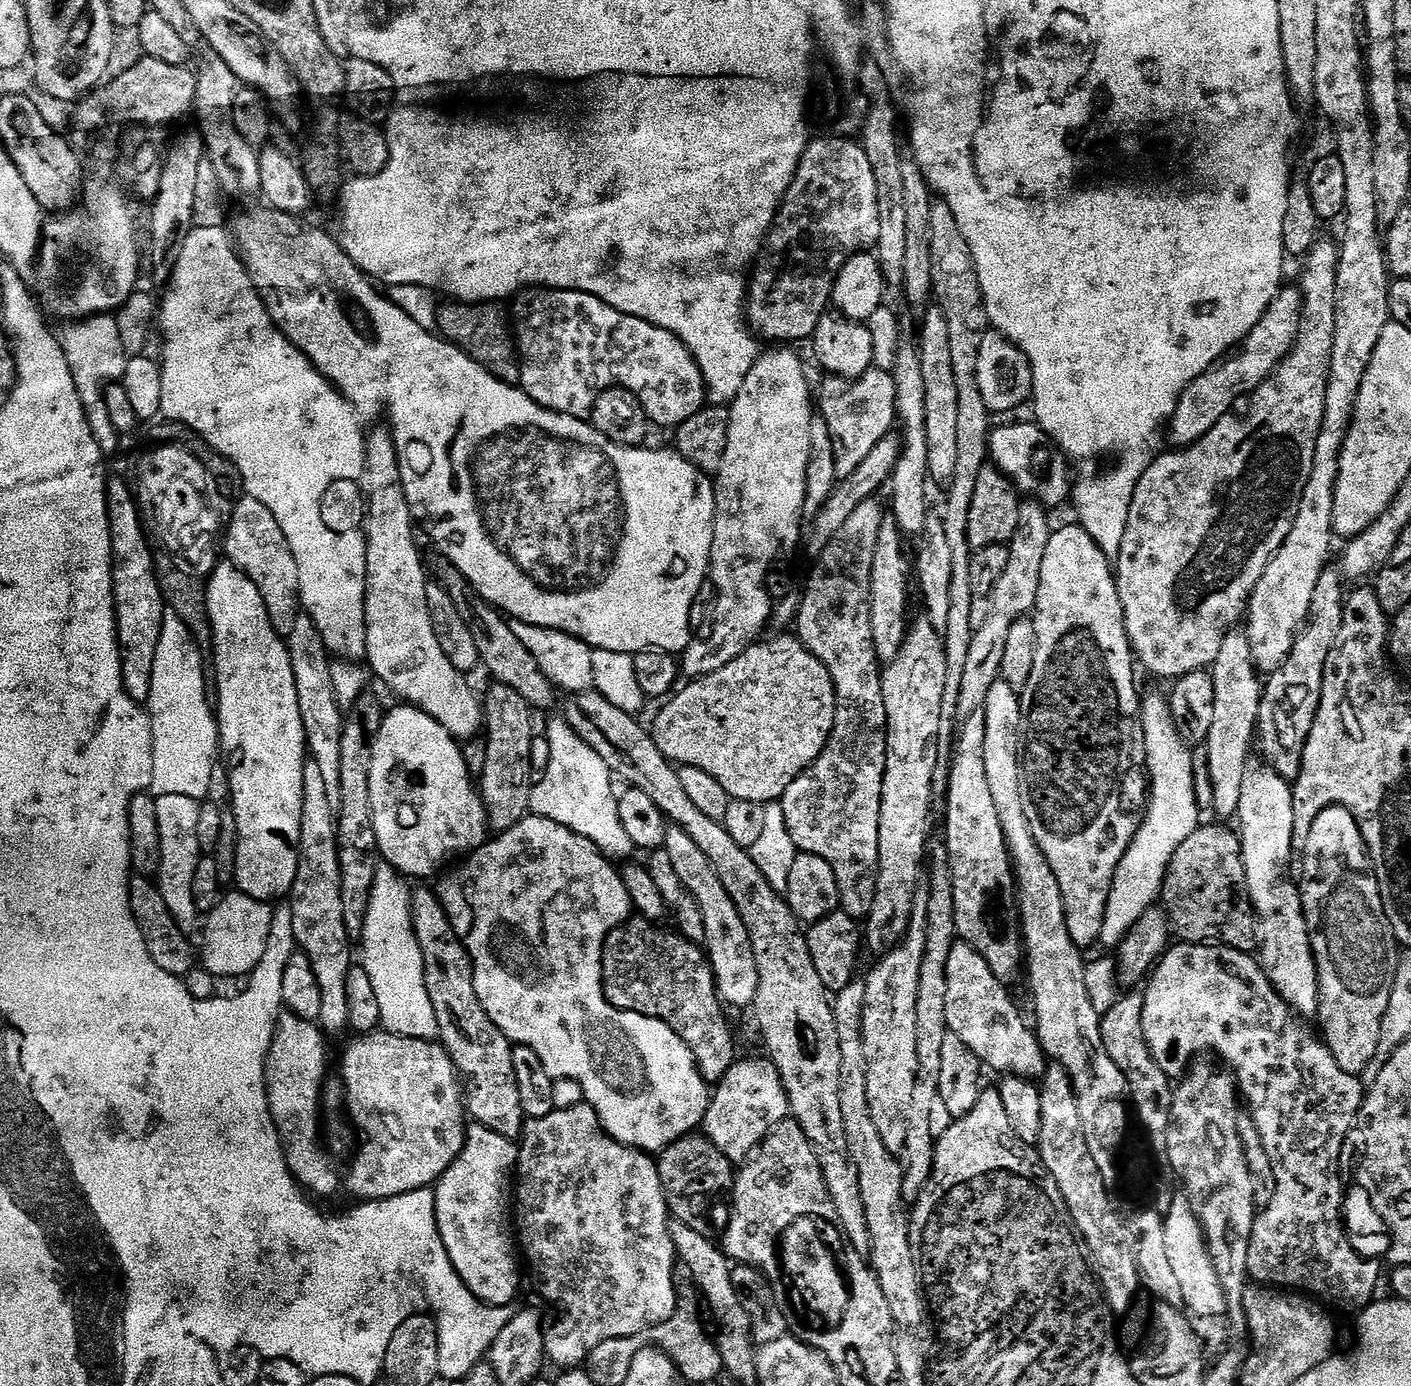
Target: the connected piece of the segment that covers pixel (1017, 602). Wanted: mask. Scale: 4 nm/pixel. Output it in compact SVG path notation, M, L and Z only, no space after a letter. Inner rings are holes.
M1021 503L1018 528L1008 544L1010 562L1006 562L1006 574L1002 574L1002 578L998 578L998 586L994 586L992 609L979 621L972 633L970 655L966 658L966 674L962 674L962 690L956 707L961 717L983 709L986 694L990 694L990 686L1001 679L1002 653L1006 651L1006 634L1010 634L1010 626L1025 619L1036 607L1038 586L1042 578L1042 558L1046 558L1046 546L1050 546L1054 531L1054 524L1048 521L1047 515L1049 513L1042 504Z

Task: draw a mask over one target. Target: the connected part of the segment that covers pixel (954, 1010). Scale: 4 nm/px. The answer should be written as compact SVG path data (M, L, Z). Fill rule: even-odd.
M958 942L950 952L950 962L946 962L946 1022L948 1031L953 1036L962 1038L974 1054L978 1054L981 1065L993 1068L999 1074L1022 1076L1025 1080L1035 1081L1043 1077L1046 1067L1044 1049L1040 1047L1035 1031L1020 1017L1016 1004L1012 1001L1009 989L998 978L994 978L994 970L986 966L986 958L978 954L969 944Z

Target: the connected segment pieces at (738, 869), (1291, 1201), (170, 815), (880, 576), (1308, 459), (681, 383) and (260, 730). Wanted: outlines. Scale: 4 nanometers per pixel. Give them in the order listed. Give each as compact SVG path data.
M589 690L575 698L568 698L564 704L563 719L574 729L594 750L598 750L598 758L606 762L606 766L617 777L625 780L625 785L642 790L664 813L665 817L675 827L686 830L690 838L694 838L694 843L698 845L698 850L706 854L710 866L718 874L722 886L726 886L726 894L734 902L742 922L746 926L746 934L750 934L750 946L754 946L754 962L758 962L758 994L754 1005L756 1020L760 1023L760 1036L764 1039L764 1044L768 1047L767 1059L772 1061L773 1066L778 1070L782 1078L782 1084L788 1095L788 1106L791 1119L796 1121L798 1126L810 1138L810 1146L820 1163L820 1169L826 1182L826 1190L834 1202L834 1210L838 1210L838 1218L842 1218L842 1228L848 1241L858 1250L858 1254L865 1258L871 1257L872 1239L870 1238L870 1226L866 1226L866 1206L862 1203L862 1185L858 1178L858 1166L848 1153L846 1146L846 1130L842 1130L842 1102L840 1101L840 1071L842 1070L842 1046L838 1042L838 1028L832 1009L832 1000L827 986L818 975L818 970L814 970L814 958L810 958L810 946L805 929L801 921L796 919L789 906L787 899L781 893L776 892L770 882L758 870L749 849L738 846L730 834L726 834L723 823L714 818L706 818L694 802L686 795L686 790L682 787L677 765L666 759L662 750L654 742L651 731L639 724L637 717L626 710L618 710L606 698L602 698L600 693Z
M1176 942L1169 947L1168 951L1160 957L1158 963L1153 967L1150 975L1147 977L1146 985L1148 984L1148 989L1143 989L1142 995L1144 998L1144 1005L1142 1006L1142 1034L1146 1034L1146 1046L1150 1046L1150 1054L1154 1058L1154 1062L1158 1062L1158 1067L1162 1070L1162 1074L1166 1074L1169 1080L1176 1082L1184 1076L1188 1071L1189 1065L1192 1064L1197 1058L1203 1057L1205 1054L1214 1054L1210 1052L1217 1052L1219 1059L1223 1061L1225 1065L1230 1069L1239 1087L1239 1095L1243 1097L1246 1101L1248 1099L1248 1113L1247 1115L1254 1122L1254 1126L1258 1130L1258 1134L1262 1134L1262 1146L1266 1146L1266 1154L1270 1157L1270 1166L1274 1170L1274 1198L1270 1198L1270 1202L1263 1205L1262 1211L1257 1215L1256 1221L1253 1224L1253 1236L1250 1238L1250 1248L1249 1248L1249 1262L1248 1262L1248 1275L1257 1285L1260 1286L1275 1286L1281 1290L1295 1290L1300 1294L1307 1294L1309 1297L1315 1298L1317 1301L1323 1302L1325 1305L1331 1306L1333 1309L1336 1308L1356 1308L1355 1310L1363 1310L1368 1307L1369 1304L1373 1303L1374 1297L1377 1295L1376 1287L1380 1284L1380 1264L1376 1260L1363 1260L1362 1257L1356 1253L1356 1248L1351 1244L1353 1241L1350 1239L1349 1233L1346 1231L1345 1222L1342 1219L1342 1209L1344 1207L1344 1202L1346 1199L1346 1184L1340 1181L1340 1155L1345 1155L1346 1145L1349 1143L1349 1132L1356 1124L1358 1117L1360 1115L1360 1107L1364 1101L1366 1095L1365 1085L1360 1085L1362 1082L1360 1076L1355 1076L1350 1074L1346 1070L1342 1070L1342 1066L1338 1066L1338 1062L1334 1062L1334 1058L1330 1054L1328 1045L1324 1043L1323 1039L1315 1031L1311 1032L1308 1028L1303 1028L1301 1021L1297 1019L1291 1008L1289 1008L1288 1003L1276 993L1276 987L1270 982L1270 978L1264 973L1263 968L1260 966L1259 959L1255 955L1240 952L1236 948L1229 948L1227 946L1221 946L1215 942L1205 942L1202 944L1190 944L1187 942Z
M166 794L156 797L158 806L158 830L160 831L160 870L158 887L166 906L173 914L196 912L194 906L194 870L198 870L201 858L198 846L198 814L201 801L186 798L183 794Z
M886 518L878 534L878 546L874 546L874 566L870 570L870 630L874 638L876 659L881 665L888 665L898 658L902 642L908 636L910 615L908 616L908 576L910 580L910 560L904 557L902 533L895 520Z
M1321 238L1316 241L1316 244L1309 250L1307 256L1303 257L1302 264L1304 264L1304 277L1298 281L1298 287L1304 294L1304 305L1302 306L1302 322L1300 323L1300 333L1294 342L1294 346L1290 350L1290 354L1284 361L1276 367L1262 382L1262 386L1257 388L1250 397L1252 405L1248 408L1248 413L1245 416L1236 416L1237 414L1229 414L1224 416L1213 426L1211 430L1203 436L1201 440L1196 440L1193 444L1188 445L1187 448L1179 450L1171 450L1165 456L1157 455L1152 463L1148 465L1147 470L1142 474L1142 478L1138 482L1138 486L1134 490L1134 498L1130 502L1130 518L1126 518L1126 534L1122 534L1122 550L1114 558L1114 575L1116 577L1116 589L1120 595L1122 602L1122 610L1124 611L1124 625L1128 631L1128 641L1132 643L1132 651L1135 659L1144 663L1144 668L1148 672L1153 672L1156 676L1161 676L1167 682L1175 681L1181 676L1190 674L1191 672L1199 672L1201 670L1211 669L1212 663L1218 658L1218 650L1222 650L1222 642L1226 638L1226 634L1233 631L1237 627L1236 624L1245 619L1248 611L1248 600L1252 597L1254 586L1258 586L1258 578L1262 578L1262 574L1266 570L1266 566L1270 566L1270 562L1274 558L1274 554L1282 546L1282 542L1286 542L1286 534L1290 534L1290 526L1294 526L1294 518L1298 514L1298 502L1302 502L1302 490L1306 490L1306 482L1310 482L1310 470L1314 470L1314 446L1318 446L1318 430L1322 430L1322 418L1326 410L1326 386L1330 378L1330 358L1334 350L1334 318L1336 317L1336 267L1340 261L1340 250L1337 241L1334 239L1327 240Z
M529 288L515 297L516 305L510 308L511 315L514 317L514 339L518 345L518 359L520 362L520 383L519 387L524 389L524 393L534 402L538 402L542 407L549 408L552 412L573 416L579 420L588 420L592 415L592 408L595 400L599 398L601 389L605 388L625 388L632 391L641 400L642 406L653 425L661 424L664 428L675 430L680 427L686 418L698 414L706 406L709 399L708 385L704 383L704 375L698 366L698 362L690 354L690 350L678 339L673 332L662 330L642 318L634 318L630 314L622 314L614 310L606 302L594 298L585 292L567 292L561 288Z
M223 563L213 570L212 577L207 577L206 587L208 617L216 647L214 700L218 705L222 756L228 759L228 788L232 791L230 812L236 818L234 884L250 898L280 902L291 893L300 861L304 765L309 755L306 730L302 726L302 710L298 710L298 686L294 686L294 666L290 666L285 637L274 630L270 614L266 614L266 602L262 602L262 594L258 594L258 586L254 586L238 566Z

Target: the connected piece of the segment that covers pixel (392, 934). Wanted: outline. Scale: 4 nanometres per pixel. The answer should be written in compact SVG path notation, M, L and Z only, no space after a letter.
M380 862L376 865L376 873L374 874L374 882L372 883L372 893L370 894L370 906L366 910L366 918L364 919L364 934L362 937L362 945L364 944L364 960L362 966L366 970L366 974L370 974L370 983L374 985L374 991L378 997L378 1010L380 1011L380 1023L383 1031L393 1032L399 1036L406 1038L418 1038L419 1040L436 1040L440 1035L438 1030L438 1018L434 1014L434 1006L430 1002L430 994L426 990L426 974L424 973L424 955L418 946L418 938L414 934L414 926L412 925L412 894L413 889L408 888L409 881L401 876L395 868Z

